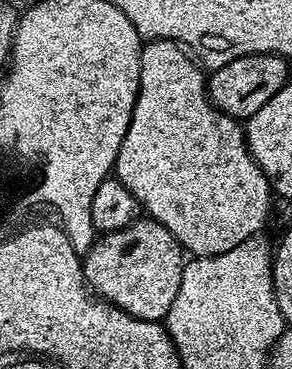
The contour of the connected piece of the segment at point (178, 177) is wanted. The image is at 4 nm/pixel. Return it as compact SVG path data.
M149 40L140 47L139 93L137 102L133 106L133 118L129 118L129 130L125 130L125 142L121 142L121 150L115 159L113 176L125 186L125 190L129 190L129 194L133 194L140 209L150 219L165 226L165 230L169 230L169 234L177 238L182 248L196 257L220 256L225 250L233 250L233 246L237 246L242 240L258 237L262 233L259 231L266 226L267 219L271 216L271 200L273 201L271 184L247 148L247 133L244 125L214 108L211 99L207 97L207 76L204 69L173 40Z

